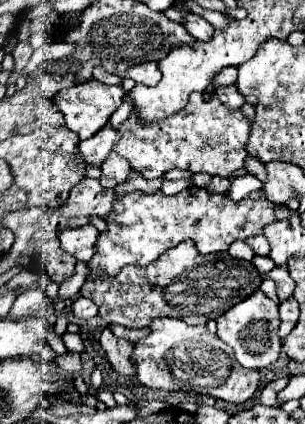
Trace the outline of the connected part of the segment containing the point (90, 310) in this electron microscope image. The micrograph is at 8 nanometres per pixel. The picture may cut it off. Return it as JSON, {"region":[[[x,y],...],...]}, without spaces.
{"region":[[[79,297],[79,299],[73,303],[71,311],[73,311],[73,315],[75,315],[77,319],[91,319],[91,317],[97,315],[97,305],[95,305],[93,301],[89,301],[89,299]]]}

